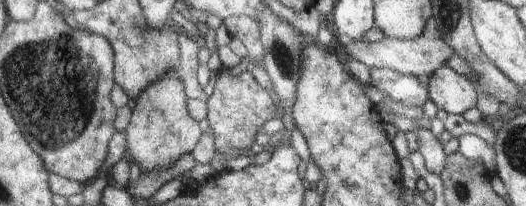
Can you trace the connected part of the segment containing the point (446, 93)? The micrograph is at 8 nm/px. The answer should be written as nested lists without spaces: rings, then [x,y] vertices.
[[[447,64],[429,77],[428,94],[440,110],[457,115],[474,108],[479,96],[472,82]]]

